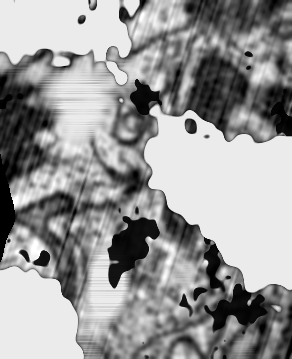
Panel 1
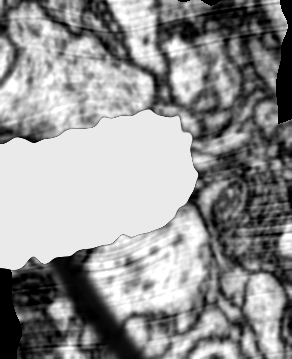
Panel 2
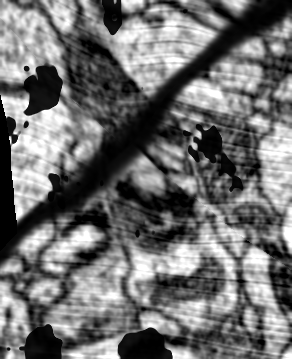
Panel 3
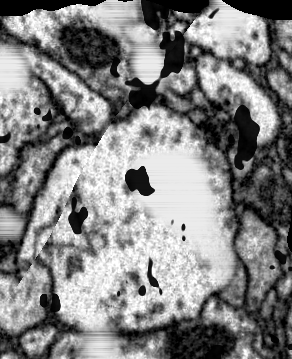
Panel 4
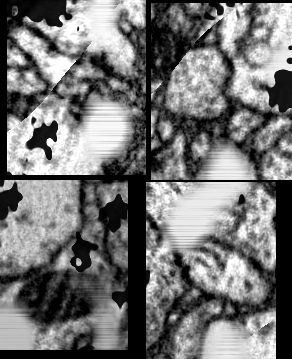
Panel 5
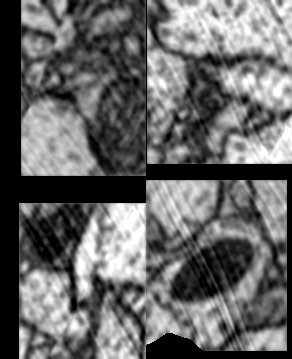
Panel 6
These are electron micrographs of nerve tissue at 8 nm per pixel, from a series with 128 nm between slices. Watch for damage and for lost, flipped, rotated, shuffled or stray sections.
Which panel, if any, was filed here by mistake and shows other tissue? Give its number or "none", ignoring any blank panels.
1

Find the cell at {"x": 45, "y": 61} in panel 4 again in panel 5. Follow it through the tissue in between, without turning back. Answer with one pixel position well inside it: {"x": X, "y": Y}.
{"x": 218, "y": 272}

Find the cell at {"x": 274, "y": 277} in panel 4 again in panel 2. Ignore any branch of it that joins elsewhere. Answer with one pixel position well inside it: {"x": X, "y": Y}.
{"x": 264, "y": 304}

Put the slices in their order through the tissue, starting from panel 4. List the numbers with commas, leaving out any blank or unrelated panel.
4, 5, 6, 2, 3

